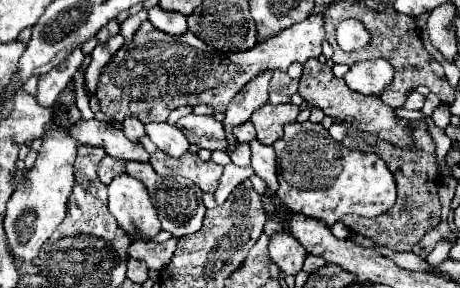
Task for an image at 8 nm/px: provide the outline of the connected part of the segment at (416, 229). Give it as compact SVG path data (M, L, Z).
M412 121L414 145L420 149L418 153L402 151L400 147L390 147L390 143L382 143L382 139L372 139L372 135L358 135L358 131L354 131L354 127L350 127L350 125L346 125L346 127L350 129L350 137L344 139L346 147L372 151L386 161L386 165L394 173L394 179L398 185L398 203L386 215L378 215L378 219L364 219L358 215L348 215L346 219L342 219L342 223L352 233L362 233L364 237L372 239L376 245L384 245L394 251L412 251L412 247L440 221L440 203L438 203L438 191L436 191L440 173L436 167L434 141L430 139L426 125L422 121Z

